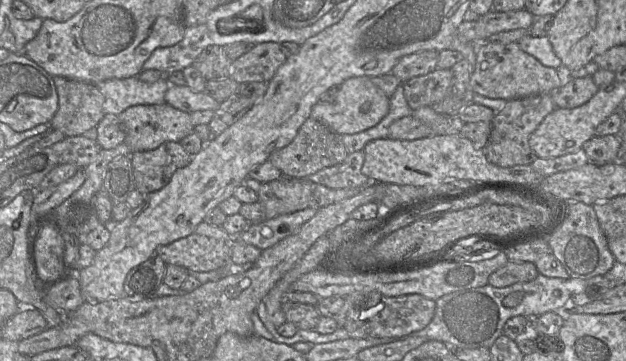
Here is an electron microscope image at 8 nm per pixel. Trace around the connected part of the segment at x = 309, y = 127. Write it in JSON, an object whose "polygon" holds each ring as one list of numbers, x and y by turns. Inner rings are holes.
{"polygon":[[310,116,300,127,293,141,272,152,269,160,282,172,283,176,305,179,319,170,342,163,348,155,349,152,343,144,341,135]]}

